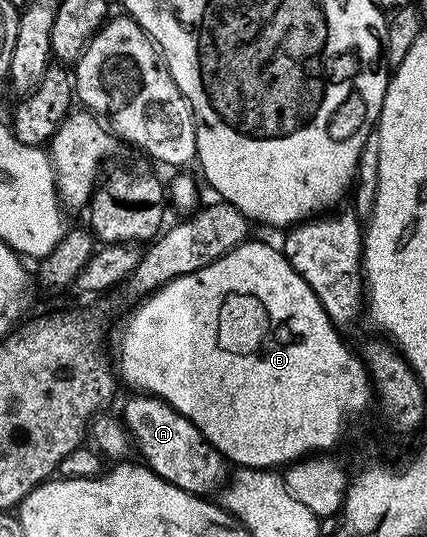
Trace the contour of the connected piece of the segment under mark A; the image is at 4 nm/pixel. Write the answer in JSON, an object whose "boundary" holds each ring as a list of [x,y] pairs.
{"boundary":[[[136,393],[133,396],[133,399],[125,401],[120,417],[137,452],[140,451],[145,466],[163,480],[194,495],[208,495],[212,489],[217,490],[226,477],[226,461],[220,451],[209,445],[204,434],[168,403],[147,393]]]}

